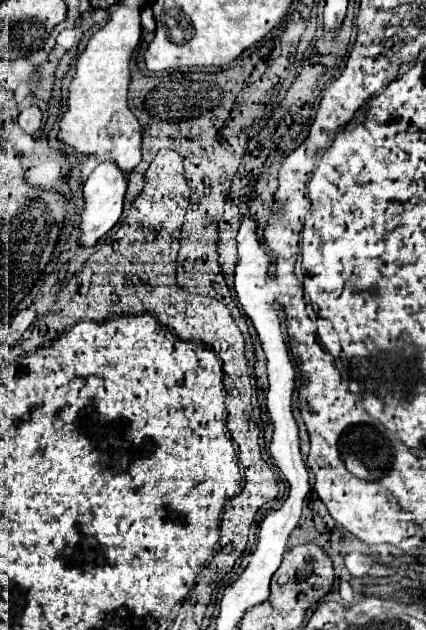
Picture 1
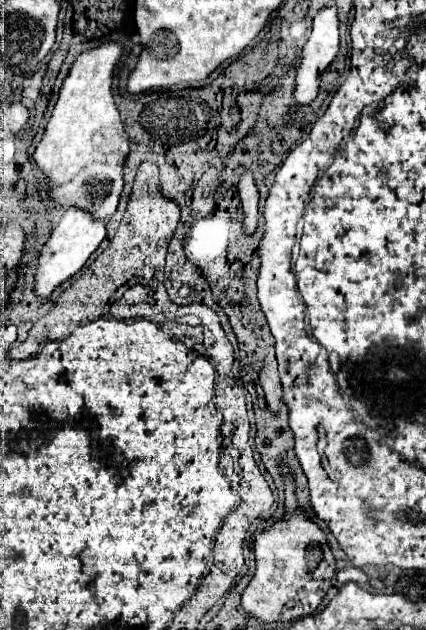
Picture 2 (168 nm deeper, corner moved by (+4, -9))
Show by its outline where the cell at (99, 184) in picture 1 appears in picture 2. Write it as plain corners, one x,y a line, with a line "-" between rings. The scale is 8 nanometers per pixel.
67,209
59,221
59,225
51,231
51,237
41,249
41,255
37,259
35,269
35,285
33,293
37,297
49,297
55,287
59,287
63,281
71,279
91,257
91,253
99,247
99,243
105,239
105,223
91,217
91,213
81,209

